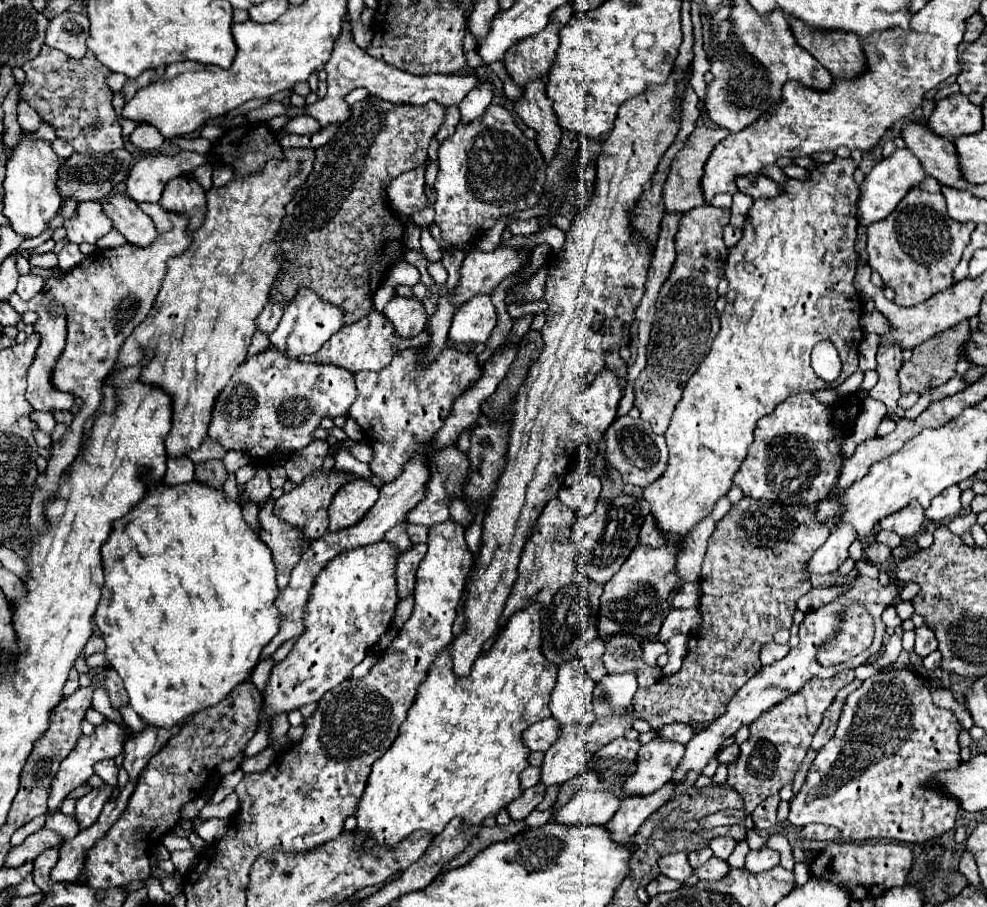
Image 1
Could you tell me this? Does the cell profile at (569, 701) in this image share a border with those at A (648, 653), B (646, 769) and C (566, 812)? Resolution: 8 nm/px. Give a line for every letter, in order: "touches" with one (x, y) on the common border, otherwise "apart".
A: apart
B: apart
C: apart

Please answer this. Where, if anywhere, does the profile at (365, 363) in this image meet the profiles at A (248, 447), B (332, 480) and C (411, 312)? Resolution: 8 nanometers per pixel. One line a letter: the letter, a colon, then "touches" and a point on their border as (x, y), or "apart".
A: touches (325, 364)
B: apart
C: touches (394, 332)

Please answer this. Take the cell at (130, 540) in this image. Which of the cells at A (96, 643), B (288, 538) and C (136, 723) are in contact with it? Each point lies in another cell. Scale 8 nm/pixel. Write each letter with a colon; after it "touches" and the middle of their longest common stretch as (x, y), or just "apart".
A: touches (104, 643)
B: touches (272, 561)
C: touches (138, 714)

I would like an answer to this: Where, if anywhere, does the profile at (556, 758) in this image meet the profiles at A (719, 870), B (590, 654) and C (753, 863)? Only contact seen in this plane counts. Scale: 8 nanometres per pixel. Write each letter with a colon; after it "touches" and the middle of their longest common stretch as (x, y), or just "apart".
A: apart
B: apart
C: apart

